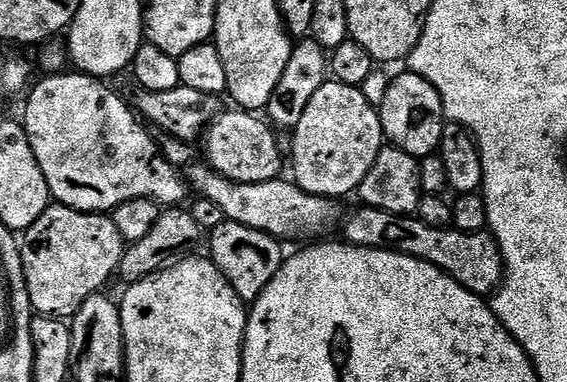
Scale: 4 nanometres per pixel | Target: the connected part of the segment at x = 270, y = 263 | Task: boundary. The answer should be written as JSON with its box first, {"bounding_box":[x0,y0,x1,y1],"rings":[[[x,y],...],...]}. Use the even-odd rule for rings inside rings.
{"bounding_box":[207,220,283,304],"rings":[[[226,220],[218,227],[210,229],[207,234],[207,246],[208,242],[208,257],[217,265],[219,272],[227,276],[227,284],[231,284],[231,288],[235,288],[237,295],[247,304],[256,301],[267,288],[267,284],[275,280],[275,272],[279,272],[283,261],[282,243],[278,239],[238,222]]]}

